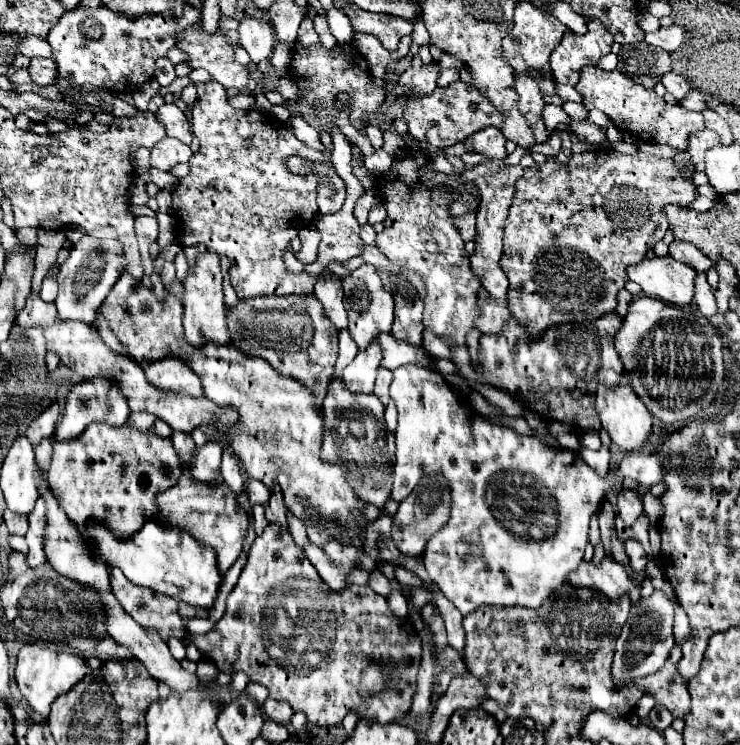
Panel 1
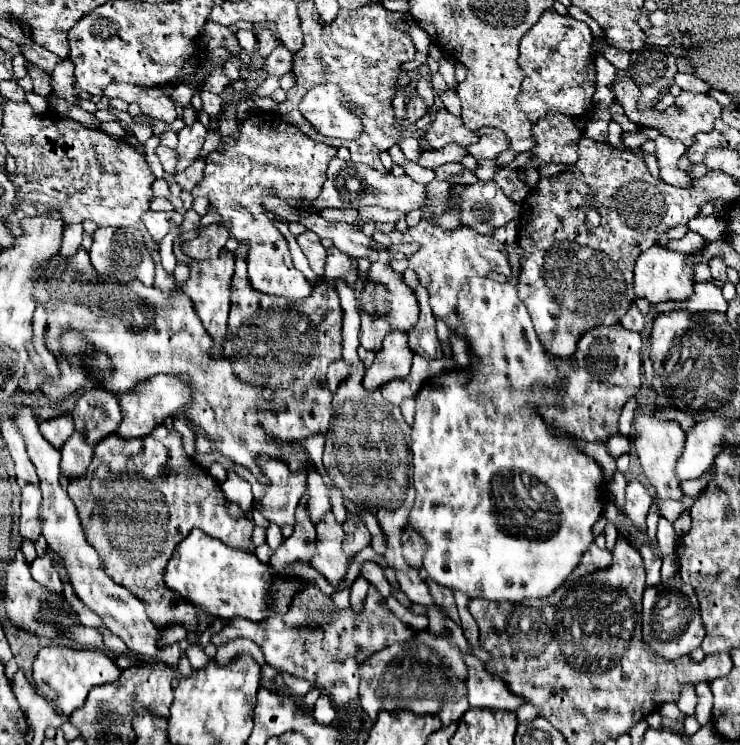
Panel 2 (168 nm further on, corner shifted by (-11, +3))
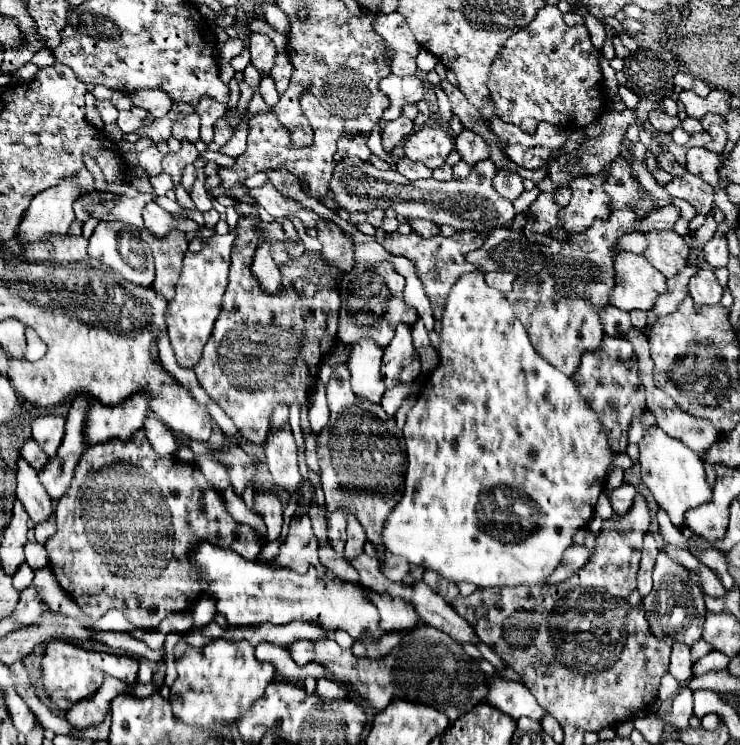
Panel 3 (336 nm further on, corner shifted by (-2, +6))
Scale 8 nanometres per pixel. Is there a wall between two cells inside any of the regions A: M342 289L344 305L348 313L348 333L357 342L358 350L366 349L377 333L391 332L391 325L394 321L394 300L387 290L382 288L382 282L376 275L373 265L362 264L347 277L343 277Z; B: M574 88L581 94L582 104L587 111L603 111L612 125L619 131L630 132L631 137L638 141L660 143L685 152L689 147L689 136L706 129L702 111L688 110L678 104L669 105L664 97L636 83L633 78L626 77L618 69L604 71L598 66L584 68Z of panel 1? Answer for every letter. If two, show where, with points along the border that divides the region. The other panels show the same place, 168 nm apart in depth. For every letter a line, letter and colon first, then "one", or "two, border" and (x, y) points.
A: one
B: one

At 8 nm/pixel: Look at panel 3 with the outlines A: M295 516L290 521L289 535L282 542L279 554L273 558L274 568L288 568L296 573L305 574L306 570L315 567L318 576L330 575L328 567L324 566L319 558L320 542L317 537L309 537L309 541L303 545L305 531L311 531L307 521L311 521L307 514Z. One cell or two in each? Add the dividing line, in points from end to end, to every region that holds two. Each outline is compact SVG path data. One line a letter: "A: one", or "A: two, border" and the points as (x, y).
A: one

